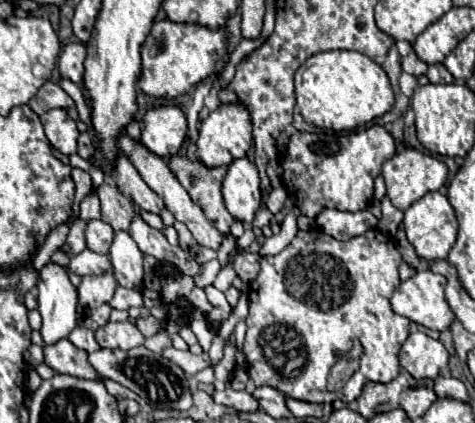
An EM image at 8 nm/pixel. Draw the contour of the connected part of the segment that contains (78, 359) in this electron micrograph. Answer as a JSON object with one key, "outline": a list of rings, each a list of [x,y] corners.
{"outline":[[[63,338],[55,344],[43,346],[43,352],[45,352],[45,364],[49,364],[55,372],[97,380],[95,370],[87,362],[87,352],[77,348],[75,344],[71,344],[67,338]]]}

